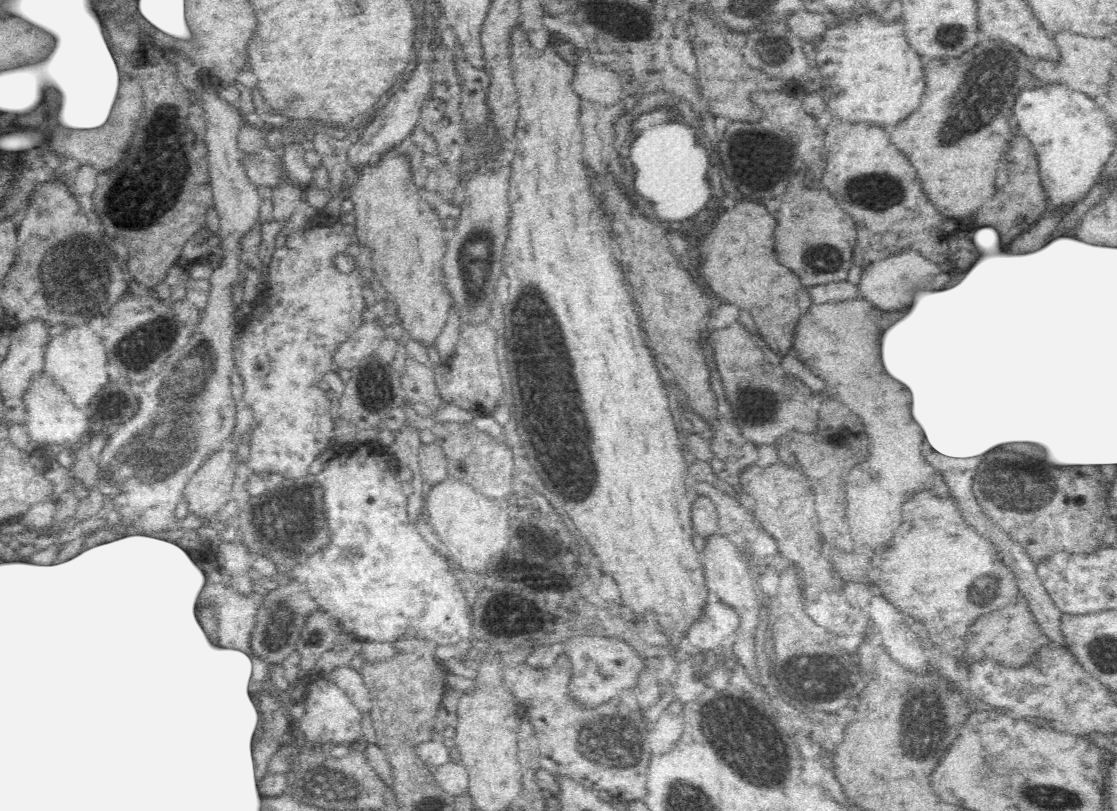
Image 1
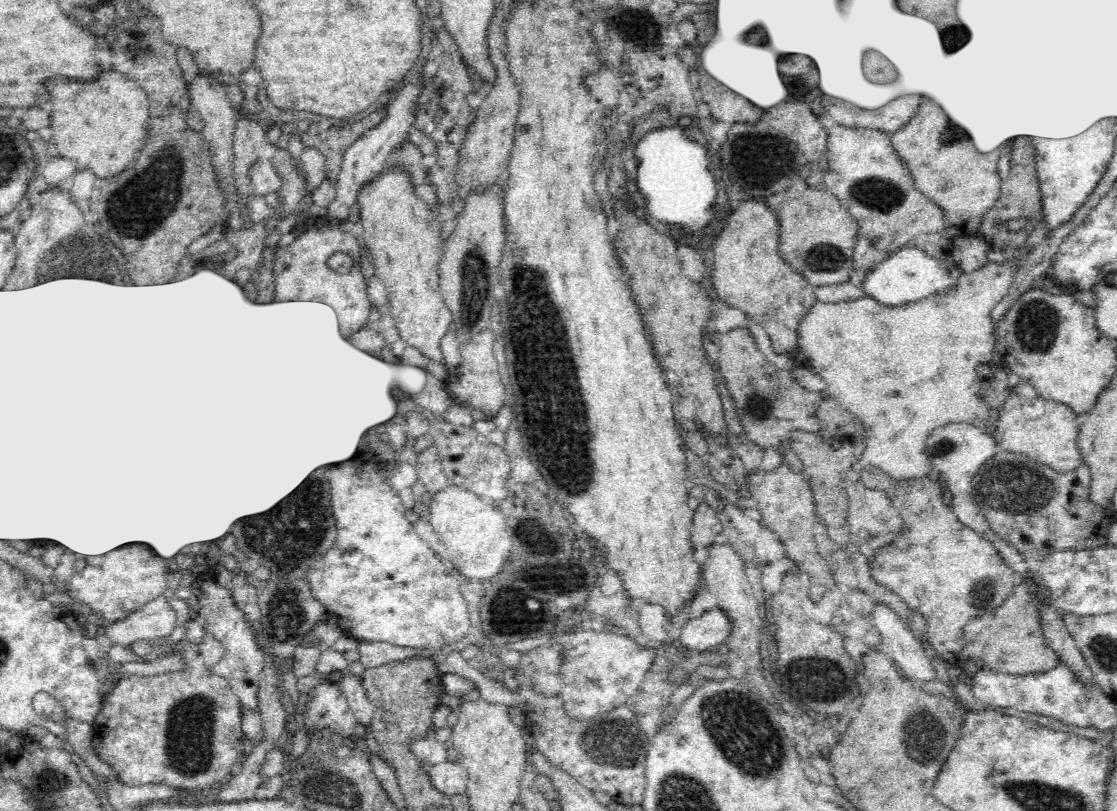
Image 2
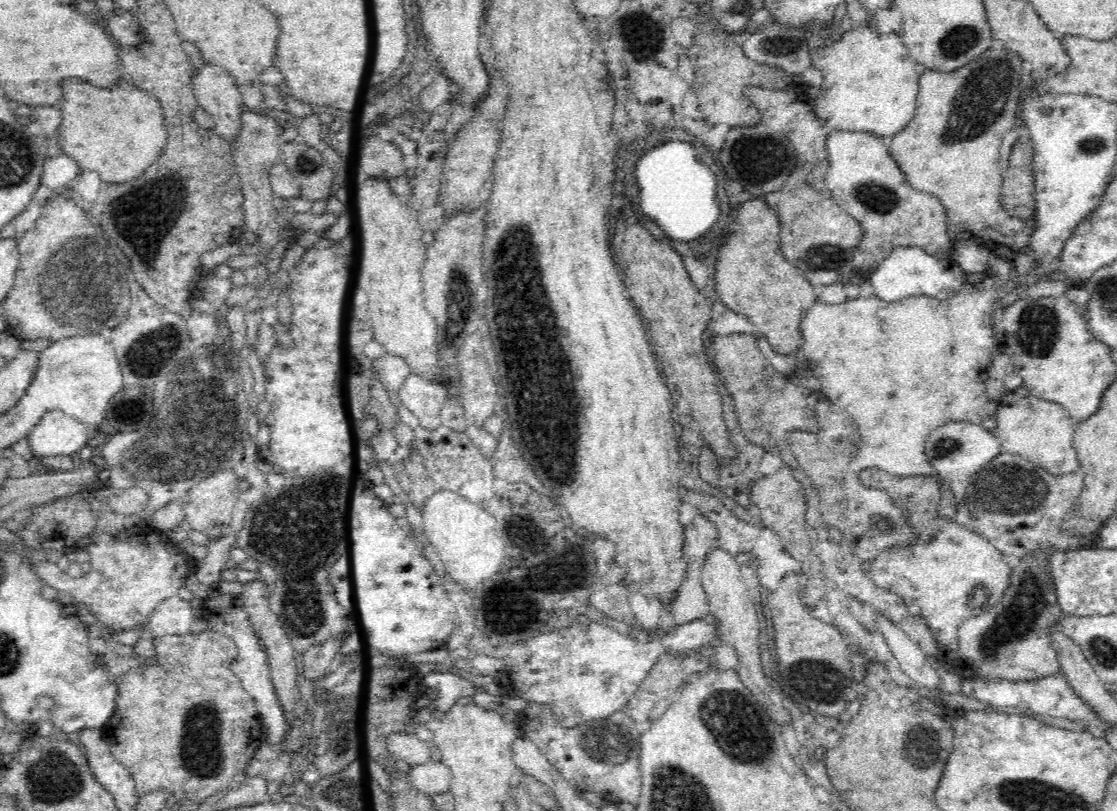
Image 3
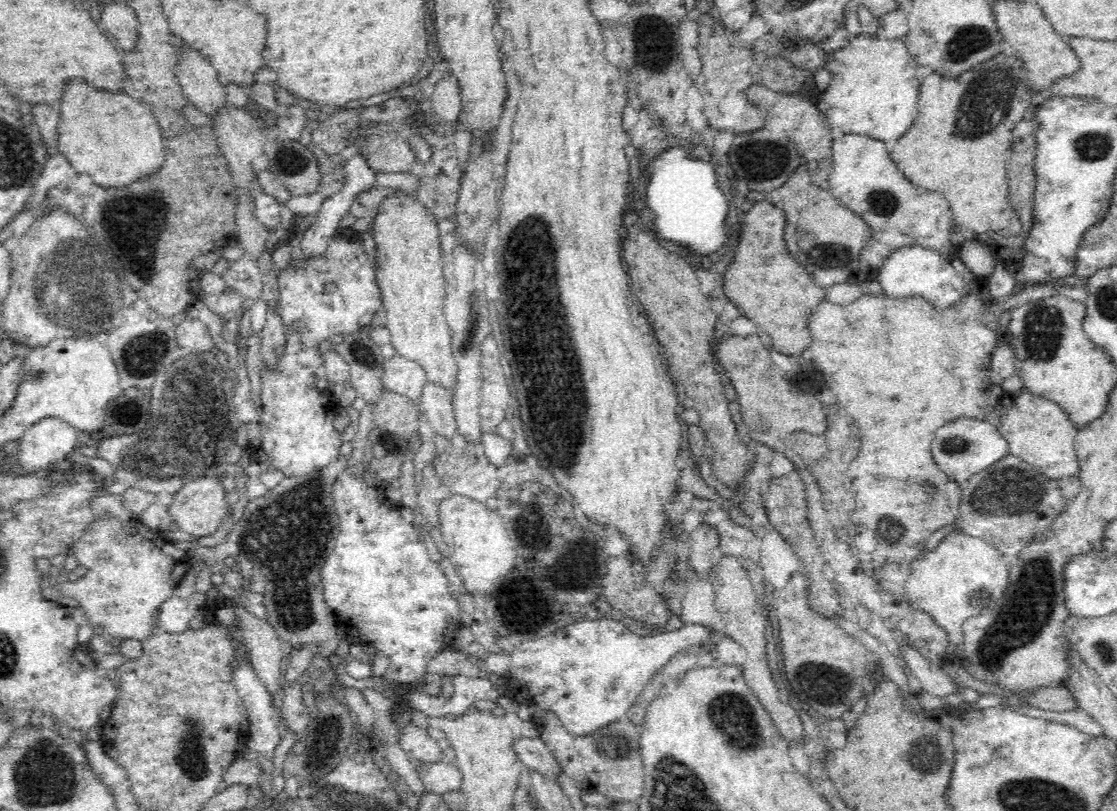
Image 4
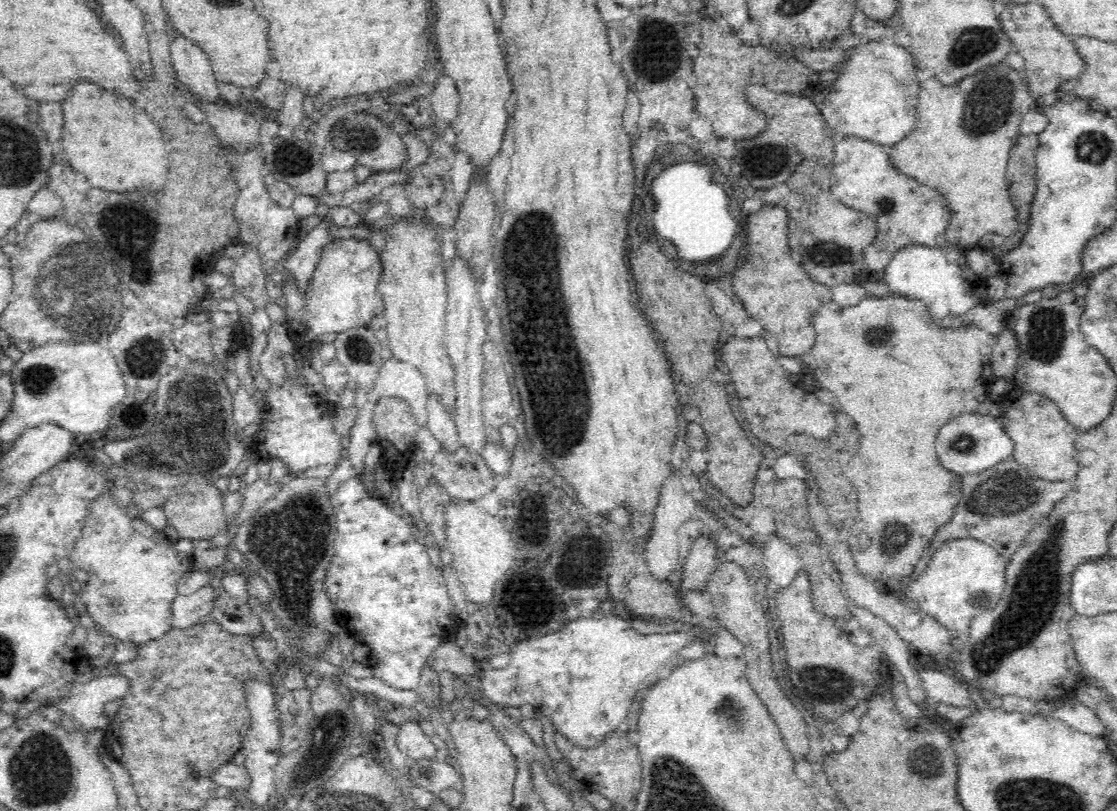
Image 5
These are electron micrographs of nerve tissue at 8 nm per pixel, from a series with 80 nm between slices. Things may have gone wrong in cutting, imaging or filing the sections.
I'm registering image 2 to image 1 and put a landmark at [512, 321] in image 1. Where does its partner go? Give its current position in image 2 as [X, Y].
[512, 321]

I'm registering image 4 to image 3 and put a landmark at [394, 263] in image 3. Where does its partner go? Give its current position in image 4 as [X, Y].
[414, 263]

